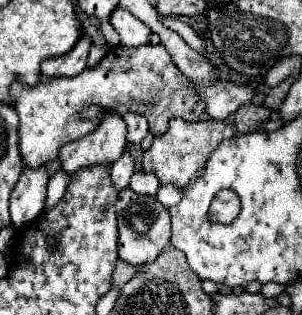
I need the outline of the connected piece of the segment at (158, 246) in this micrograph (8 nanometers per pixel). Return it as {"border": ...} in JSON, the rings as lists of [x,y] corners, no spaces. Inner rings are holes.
{"border":[[[129,187],[125,191],[119,191],[119,199],[115,207],[117,207],[117,223],[119,223],[119,257],[131,265],[153,263],[169,243],[169,235],[171,235],[169,211],[155,197],[137,195]]]}

